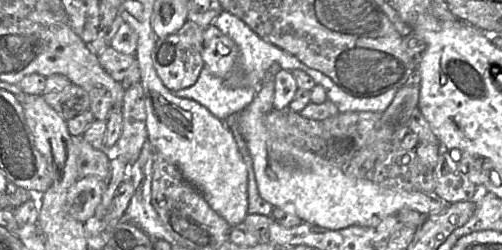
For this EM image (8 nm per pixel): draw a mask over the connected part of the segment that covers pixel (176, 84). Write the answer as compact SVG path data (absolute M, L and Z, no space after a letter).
M188 20L178 31L162 38L156 37L152 52L154 68L158 77L170 91L176 92L187 88L193 85L199 77L205 66L202 58L205 28Z

